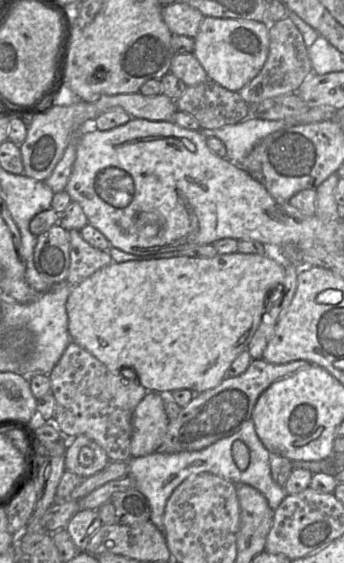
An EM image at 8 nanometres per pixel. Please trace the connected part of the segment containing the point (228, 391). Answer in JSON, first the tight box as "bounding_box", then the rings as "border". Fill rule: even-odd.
{"bounding_box":[157,358,312,453],"border":[[[262,358],[252,359],[242,374],[235,377],[226,376],[216,387],[195,394],[192,400],[181,408],[178,416],[169,420],[167,432],[157,451],[166,453],[197,451],[235,433],[244,422],[251,419],[254,405],[265,389],[276,380],[310,365],[312,364],[306,360],[272,364]]]}

